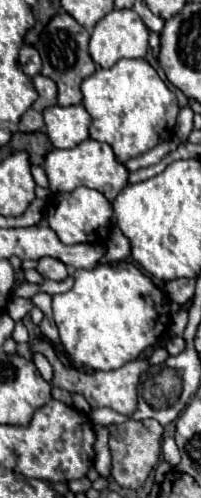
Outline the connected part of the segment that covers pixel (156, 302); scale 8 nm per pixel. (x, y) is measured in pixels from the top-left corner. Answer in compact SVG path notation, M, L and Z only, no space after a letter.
M131 262L99 264L91 270L75 270L75 284L69 292L53 296L53 318L59 328L59 348L65 350L67 362L77 370L115 370L135 360L145 348L157 344L171 320L169 304L163 292L139 272Z

